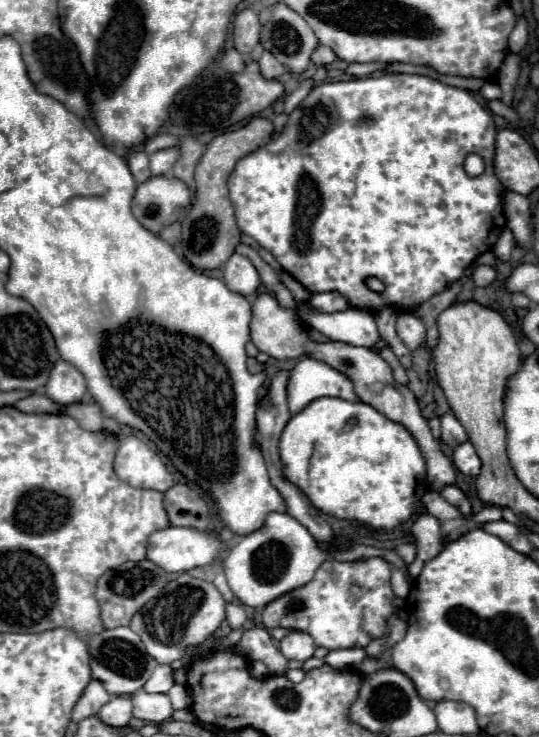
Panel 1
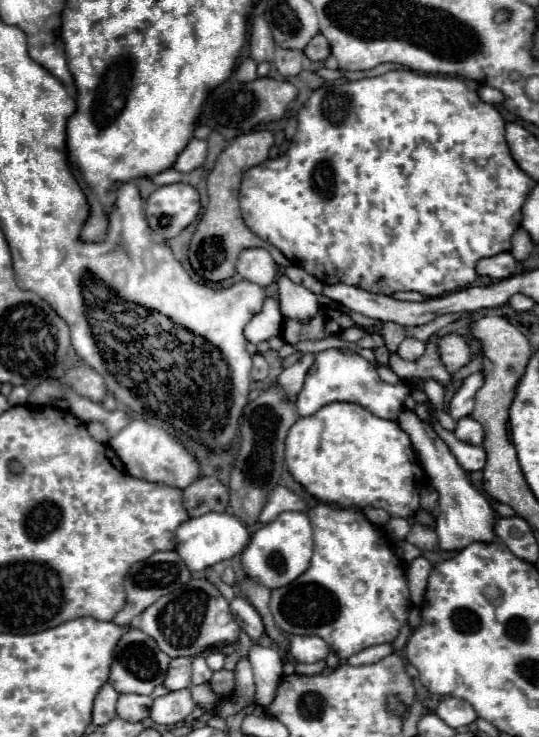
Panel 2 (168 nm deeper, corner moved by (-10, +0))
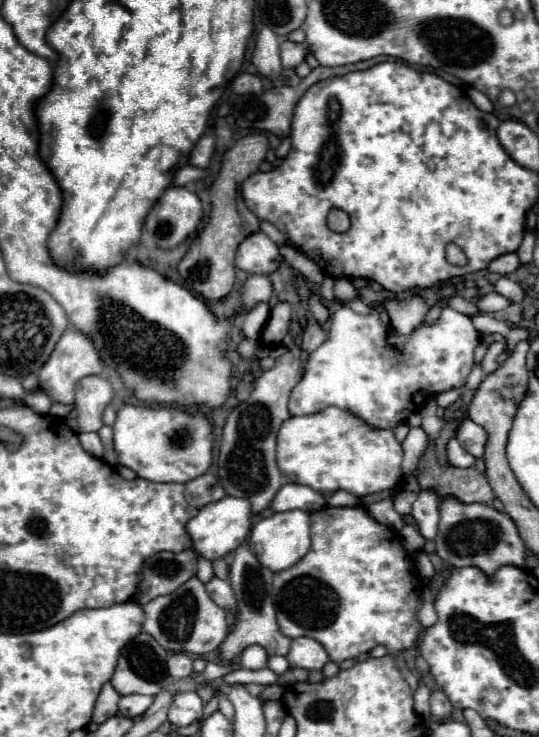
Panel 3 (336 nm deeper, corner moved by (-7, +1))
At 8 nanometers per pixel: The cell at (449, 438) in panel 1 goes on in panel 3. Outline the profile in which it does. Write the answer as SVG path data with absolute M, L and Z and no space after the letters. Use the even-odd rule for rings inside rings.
M465 419L457 431L457 437L459 437L459 443L465 447L465 451L469 451L473 457L483 457L487 431L481 425L473 423L471 419Z

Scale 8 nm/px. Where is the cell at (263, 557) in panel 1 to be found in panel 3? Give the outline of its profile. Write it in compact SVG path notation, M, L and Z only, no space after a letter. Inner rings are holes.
M287 511L287 513L275 513L267 519L261 519L249 535L249 545L251 551L255 553L255 557L259 559L261 565L267 565L271 571L283 571L289 569L291 565L295 565L295 561L299 561L307 549L311 547L311 537L309 537L309 513L303 511Z

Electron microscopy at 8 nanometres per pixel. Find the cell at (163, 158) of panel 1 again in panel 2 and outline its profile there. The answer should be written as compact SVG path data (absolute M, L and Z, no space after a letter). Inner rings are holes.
M192 138L188 142L188 146L178 154L172 168L178 172L190 172L190 170L198 168L204 162L204 158L206 158L206 142Z

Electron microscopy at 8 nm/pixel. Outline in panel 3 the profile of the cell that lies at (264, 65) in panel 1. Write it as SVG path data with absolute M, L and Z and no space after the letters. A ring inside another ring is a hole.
M293 41L281 43L281 61L285 69L295 69L299 63L303 63L305 55L307 55L307 49L303 45L293 43Z

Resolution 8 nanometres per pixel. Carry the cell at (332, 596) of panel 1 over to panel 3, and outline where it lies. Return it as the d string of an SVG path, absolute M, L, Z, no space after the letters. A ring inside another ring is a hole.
M325 507L319 513L311 513L311 549L307 555L273 577L279 627L291 639L311 637L319 641L335 663L355 659L375 645L385 645L389 653L411 649L423 633L423 625L417 619L421 587L415 585L415 575L411 573L413 563L397 531L377 523L363 507Z

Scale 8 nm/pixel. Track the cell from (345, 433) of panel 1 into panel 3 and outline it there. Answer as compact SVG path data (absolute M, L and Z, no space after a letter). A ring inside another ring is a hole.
M325 409L323 413L315 415L303 415L303 417L289 417L279 433L277 433L277 465L279 471L283 473L287 483L299 483L307 485L315 491L321 493L331 493L337 489L345 489L357 497L369 495L369 493L379 493L383 489L397 489L401 483L401 459L403 459L403 449L401 443L395 441L391 431L381 431L381 429L371 429L369 425L363 425L359 417L351 417L351 413L343 409Z

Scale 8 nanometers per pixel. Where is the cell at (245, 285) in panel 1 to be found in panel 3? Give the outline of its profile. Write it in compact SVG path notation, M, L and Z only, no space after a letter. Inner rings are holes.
M263 233L249 235L237 249L235 265L247 273L273 273L281 263L279 247Z

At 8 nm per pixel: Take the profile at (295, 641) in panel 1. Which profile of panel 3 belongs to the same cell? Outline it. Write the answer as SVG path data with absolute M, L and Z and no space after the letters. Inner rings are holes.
M297 637L291 641L291 651L287 655L291 667L301 667L307 671L321 671L329 661L329 655L323 645L311 637Z

